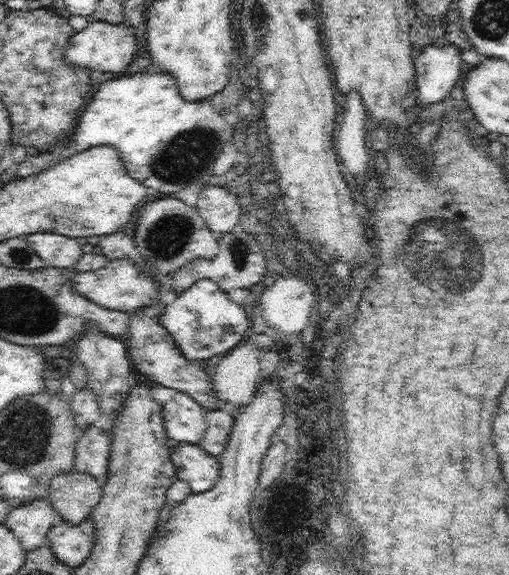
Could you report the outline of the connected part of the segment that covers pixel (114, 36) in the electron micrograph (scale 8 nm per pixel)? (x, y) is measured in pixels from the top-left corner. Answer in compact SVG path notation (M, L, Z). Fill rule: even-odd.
M104 20L89 23L80 32L71 34L65 48L64 59L71 66L103 70L103 72L125 72L137 50L133 29L127 23L112 24Z

